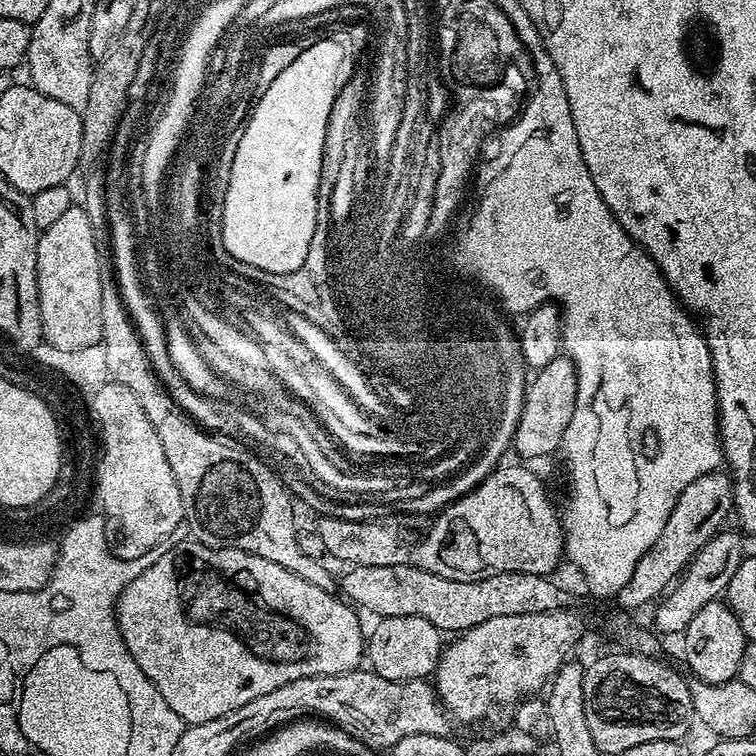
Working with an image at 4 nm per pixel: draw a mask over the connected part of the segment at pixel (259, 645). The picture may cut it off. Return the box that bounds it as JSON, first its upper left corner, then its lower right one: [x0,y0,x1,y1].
[116,543,366,725]

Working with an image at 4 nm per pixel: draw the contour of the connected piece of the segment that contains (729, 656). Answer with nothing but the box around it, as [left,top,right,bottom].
[682,599,746,683]

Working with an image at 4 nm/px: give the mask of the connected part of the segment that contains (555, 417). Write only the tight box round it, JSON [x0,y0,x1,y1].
[515,354,576,460]

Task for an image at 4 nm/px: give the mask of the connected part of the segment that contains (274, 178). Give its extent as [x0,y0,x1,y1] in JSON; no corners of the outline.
[222,39,358,275]

